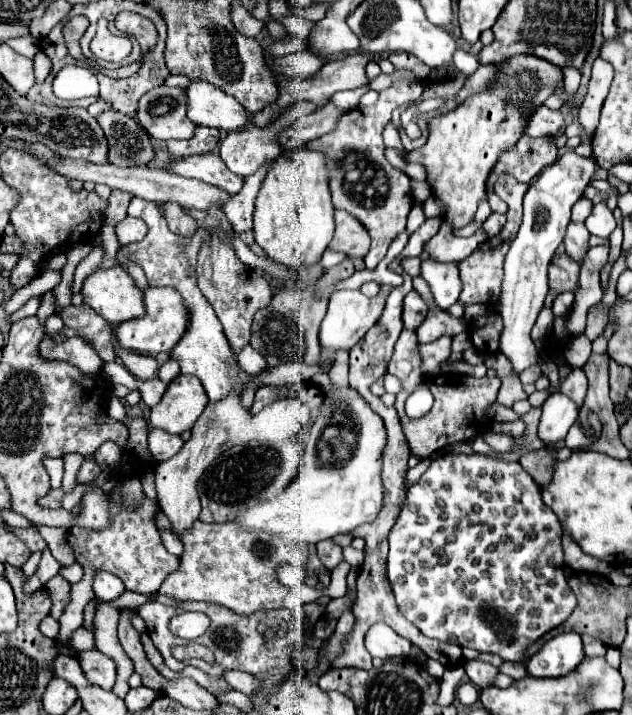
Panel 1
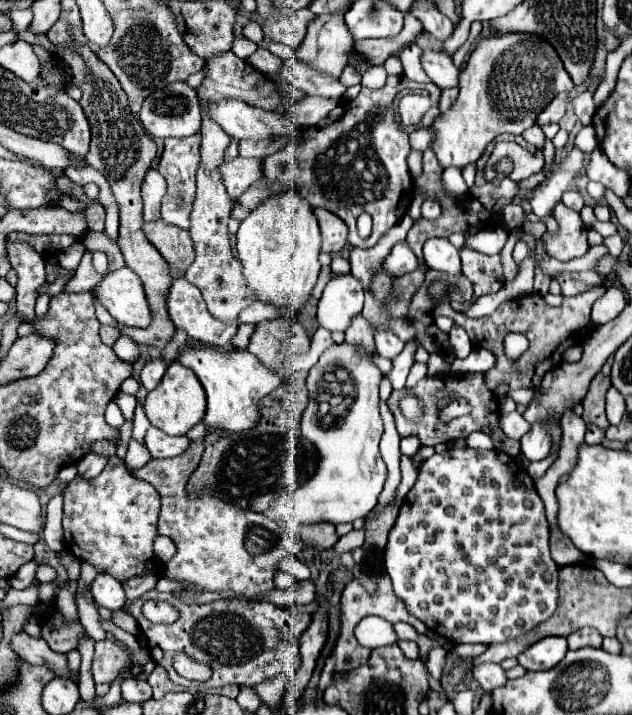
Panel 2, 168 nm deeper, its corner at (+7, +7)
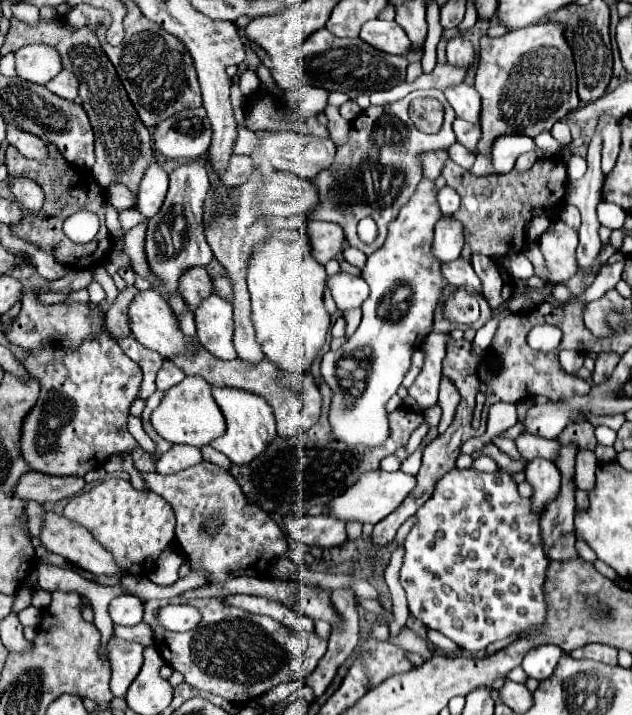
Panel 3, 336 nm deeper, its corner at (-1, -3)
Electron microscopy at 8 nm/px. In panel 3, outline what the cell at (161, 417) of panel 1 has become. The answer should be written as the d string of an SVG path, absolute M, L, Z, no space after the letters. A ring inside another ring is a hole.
M185 377L181 383L177 383L177 387L171 387L165 393L161 405L151 415L151 425L155 427L155 431L171 443L193 447L203 447L217 435L221 435L225 431L225 417L221 415L217 403L213 403L209 387L211 385L201 377Z

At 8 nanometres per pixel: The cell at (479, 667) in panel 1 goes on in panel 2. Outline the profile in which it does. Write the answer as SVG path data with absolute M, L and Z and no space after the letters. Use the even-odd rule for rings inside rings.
M481 663L481 665L473 667L473 677L481 683L481 687L485 691L493 691L507 683L507 675L505 675L503 667L495 665L495 663Z

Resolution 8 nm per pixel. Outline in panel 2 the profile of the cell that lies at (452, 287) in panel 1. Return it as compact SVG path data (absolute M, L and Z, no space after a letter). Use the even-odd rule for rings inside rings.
M431 237L423 245L423 255L425 255L427 267L435 269L435 271L443 271L447 275L461 273L459 251L461 249L453 247L445 237Z

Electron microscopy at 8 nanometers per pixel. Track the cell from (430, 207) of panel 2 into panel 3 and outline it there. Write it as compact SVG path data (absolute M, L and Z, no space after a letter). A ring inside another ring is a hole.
M443 187L437 193L437 201L439 201L439 209L443 215L453 215L459 209L459 195L451 189L451 187Z

